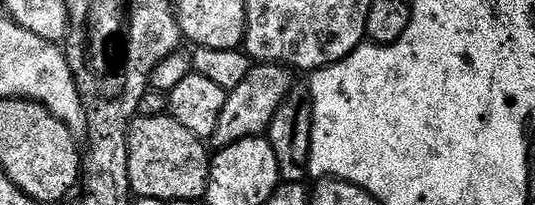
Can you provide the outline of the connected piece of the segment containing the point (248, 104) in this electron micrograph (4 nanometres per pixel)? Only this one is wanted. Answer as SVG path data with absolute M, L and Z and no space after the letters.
M252 64L249 75L245 75L244 81L236 89L228 92L227 102L221 111L221 119L217 121L217 131L213 131L213 135L209 138L210 148L218 151L246 137L266 134L273 115L293 88L291 76L293 76L292 70L286 65Z

